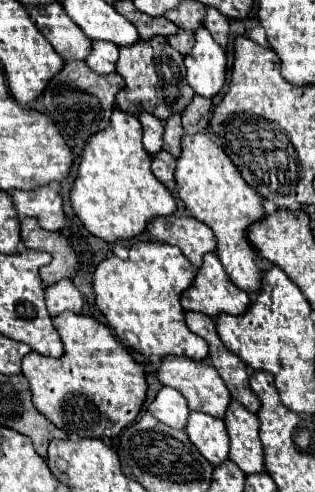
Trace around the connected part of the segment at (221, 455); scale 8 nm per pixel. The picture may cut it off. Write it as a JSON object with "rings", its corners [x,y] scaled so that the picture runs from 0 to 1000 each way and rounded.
{"rings":[[[606,837],[587,866],[587,882],[676,947],[721,935],[727,886],[702,850],[670,850],[657,841]]]}

